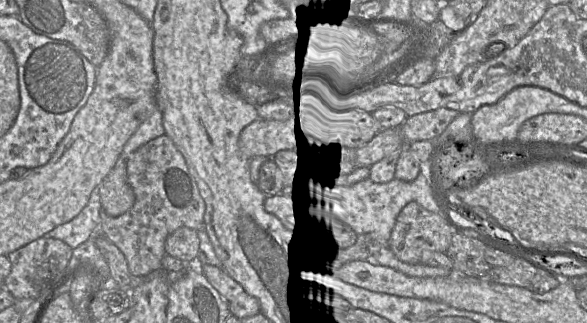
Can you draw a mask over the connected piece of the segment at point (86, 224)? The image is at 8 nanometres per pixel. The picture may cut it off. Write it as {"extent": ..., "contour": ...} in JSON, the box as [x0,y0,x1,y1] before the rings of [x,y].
{"extent":[43,188,101,249],"contour":[[[95,188],[87,205],[82,211],[67,223],[55,227],[43,237],[54,238],[65,242],[72,249],[99,234],[101,224],[101,201],[99,189]]]}

